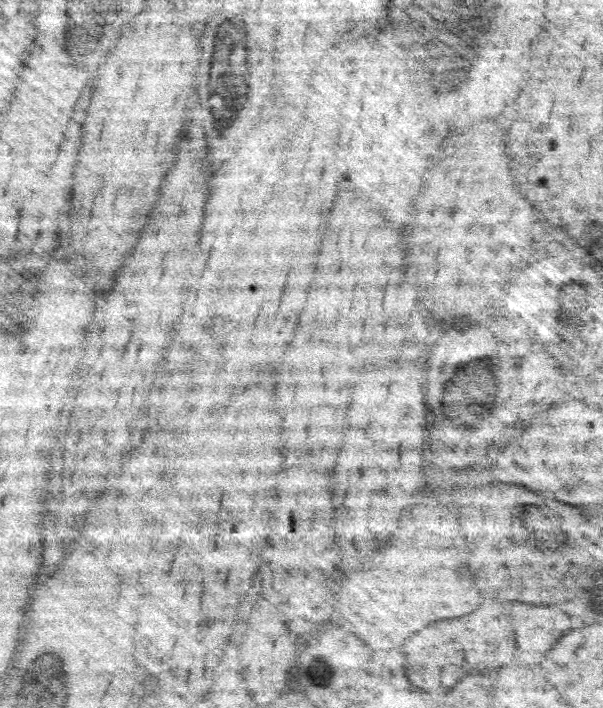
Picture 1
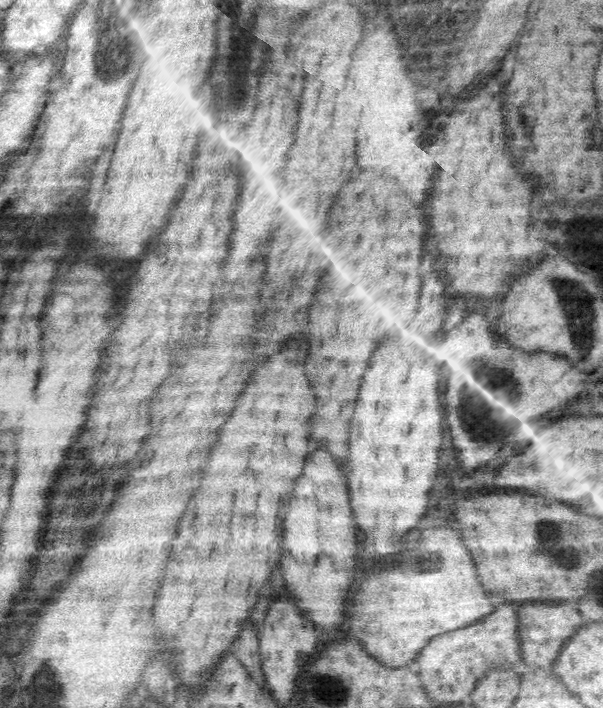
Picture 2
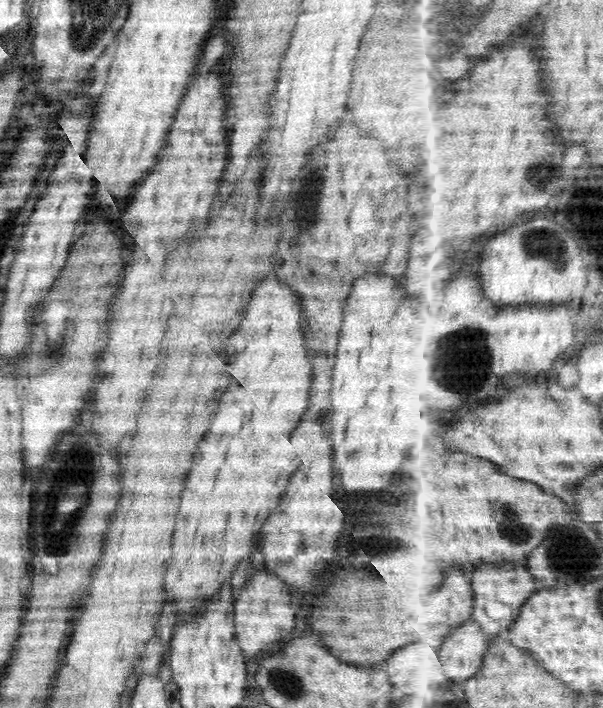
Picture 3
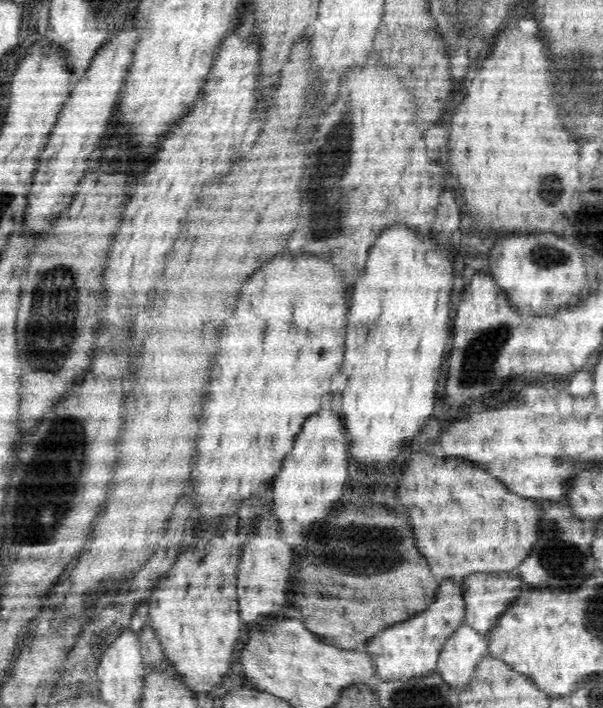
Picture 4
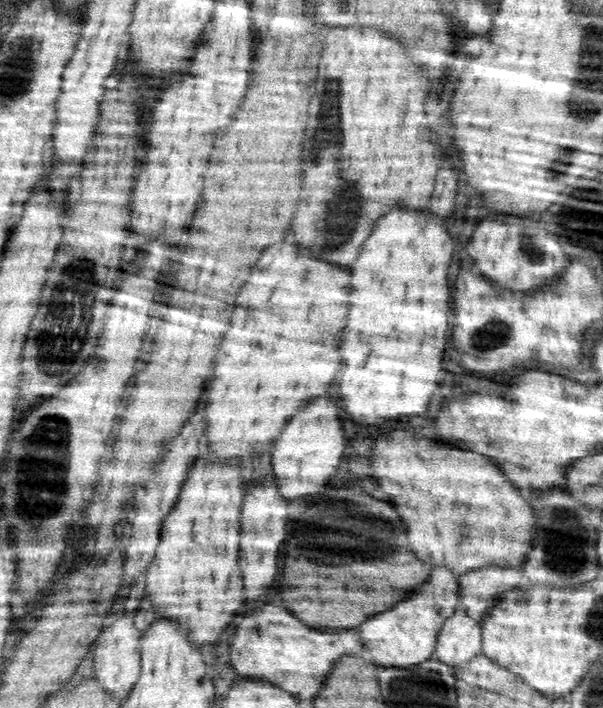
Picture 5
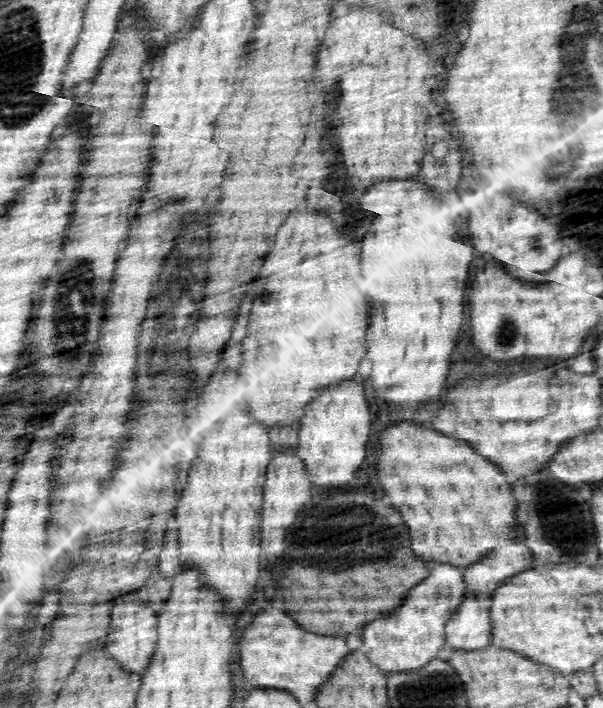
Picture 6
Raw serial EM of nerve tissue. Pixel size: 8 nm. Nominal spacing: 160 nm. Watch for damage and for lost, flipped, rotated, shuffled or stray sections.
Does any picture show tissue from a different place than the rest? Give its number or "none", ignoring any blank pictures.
none

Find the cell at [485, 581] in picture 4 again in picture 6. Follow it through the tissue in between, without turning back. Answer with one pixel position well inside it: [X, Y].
[483, 580]

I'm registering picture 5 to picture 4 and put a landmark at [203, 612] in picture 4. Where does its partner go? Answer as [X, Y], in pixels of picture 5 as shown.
[207, 612]

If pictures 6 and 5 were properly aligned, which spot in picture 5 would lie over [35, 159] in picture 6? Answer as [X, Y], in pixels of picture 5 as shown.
[32, 150]

